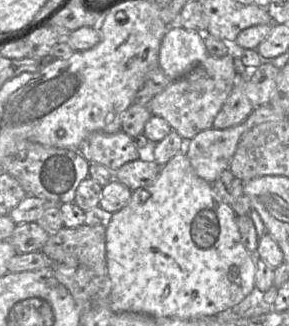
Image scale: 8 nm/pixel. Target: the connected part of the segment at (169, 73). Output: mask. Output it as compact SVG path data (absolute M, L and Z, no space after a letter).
M171 26L164 35L158 67L173 82L207 58L203 33Z

